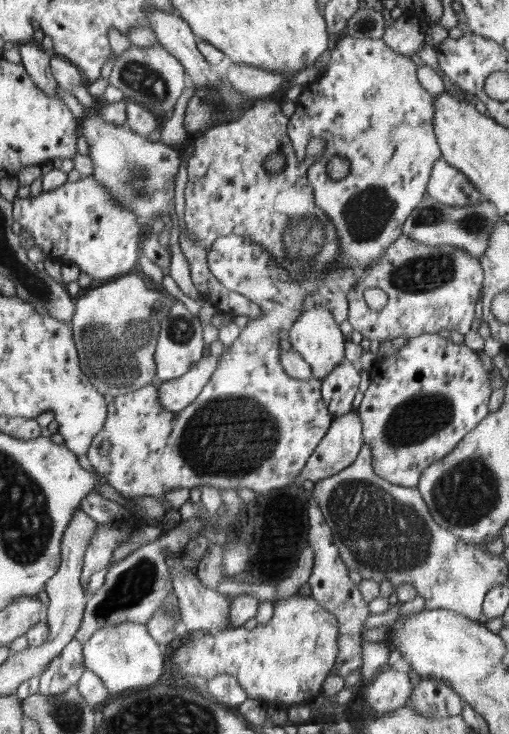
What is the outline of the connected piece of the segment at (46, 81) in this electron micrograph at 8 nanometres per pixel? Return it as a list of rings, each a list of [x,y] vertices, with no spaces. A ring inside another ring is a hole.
[[[32,42],[19,44],[18,47],[22,58],[21,63],[25,65],[29,76],[36,82],[38,88],[44,89],[45,93],[49,93],[50,96],[57,96],[58,86],[50,70],[50,59],[53,54],[44,49],[41,50]]]

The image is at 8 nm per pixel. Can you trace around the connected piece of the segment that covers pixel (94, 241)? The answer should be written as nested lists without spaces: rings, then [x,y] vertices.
[[[84,177],[36,197],[17,197],[13,202],[14,221],[34,238],[50,259],[78,266],[81,272],[98,280],[130,272],[138,264],[138,220],[132,209],[112,199],[108,189],[94,179]]]

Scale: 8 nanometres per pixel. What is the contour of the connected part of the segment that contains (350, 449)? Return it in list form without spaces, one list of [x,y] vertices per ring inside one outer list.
[[[354,408],[349,413],[333,417],[328,434],[313,451],[294,482],[312,480],[315,483],[352,465],[364,444],[362,430],[359,411]]]

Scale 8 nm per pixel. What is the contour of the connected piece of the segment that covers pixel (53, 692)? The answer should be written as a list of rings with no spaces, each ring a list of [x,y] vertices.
[[[74,638],[40,674],[38,693],[54,697],[67,692],[68,688],[79,685],[78,682],[85,669],[82,642]]]

